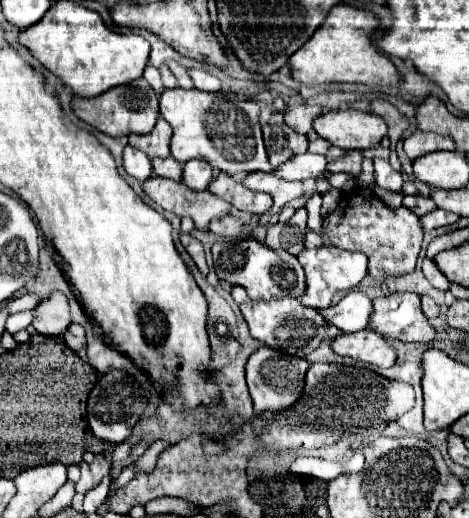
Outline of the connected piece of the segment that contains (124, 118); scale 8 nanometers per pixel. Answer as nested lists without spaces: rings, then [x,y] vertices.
[[[136,79],[128,85],[112,87],[106,93],[92,97],[92,99],[74,97],[72,99],[72,111],[76,113],[78,119],[82,119],[84,123],[92,125],[94,129],[98,129],[110,137],[122,137],[122,135],[130,135],[130,133],[144,135],[144,133],[150,133],[156,125],[158,95],[154,93],[154,89],[144,79]]]

